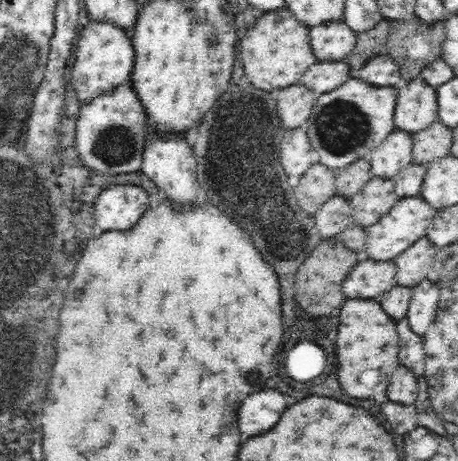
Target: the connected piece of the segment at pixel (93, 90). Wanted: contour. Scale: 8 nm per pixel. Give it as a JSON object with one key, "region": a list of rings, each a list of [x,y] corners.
{"region":[[[89,22],[80,32],[77,44],[76,61],[68,78],[71,87],[77,92],[79,105],[86,104],[104,93],[113,92],[118,85],[130,81],[135,65],[135,50],[129,31],[119,28],[113,22]]]}

